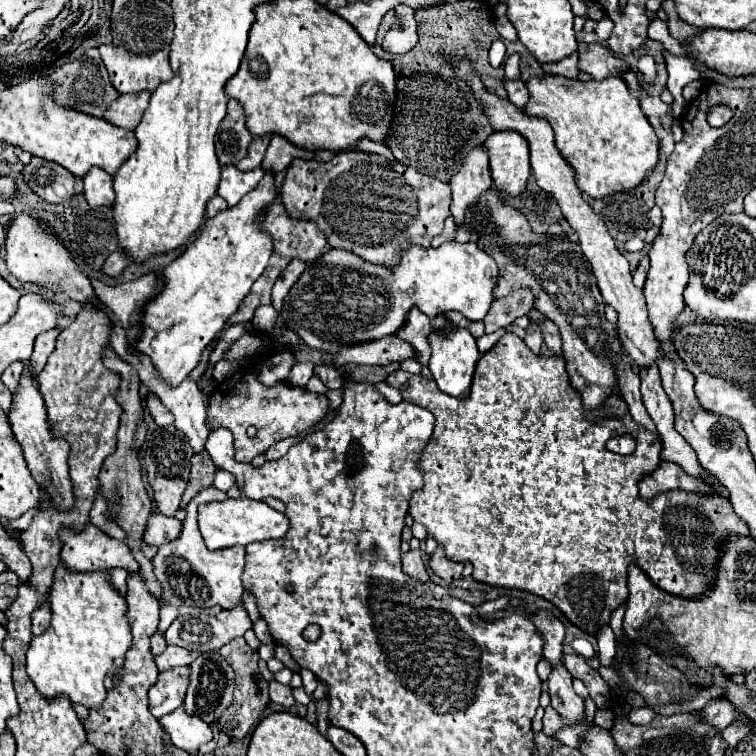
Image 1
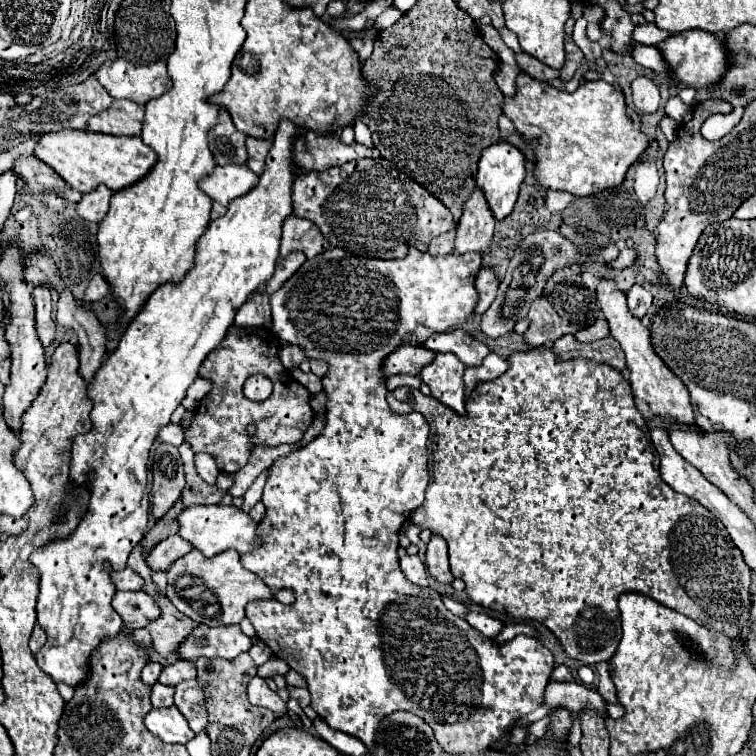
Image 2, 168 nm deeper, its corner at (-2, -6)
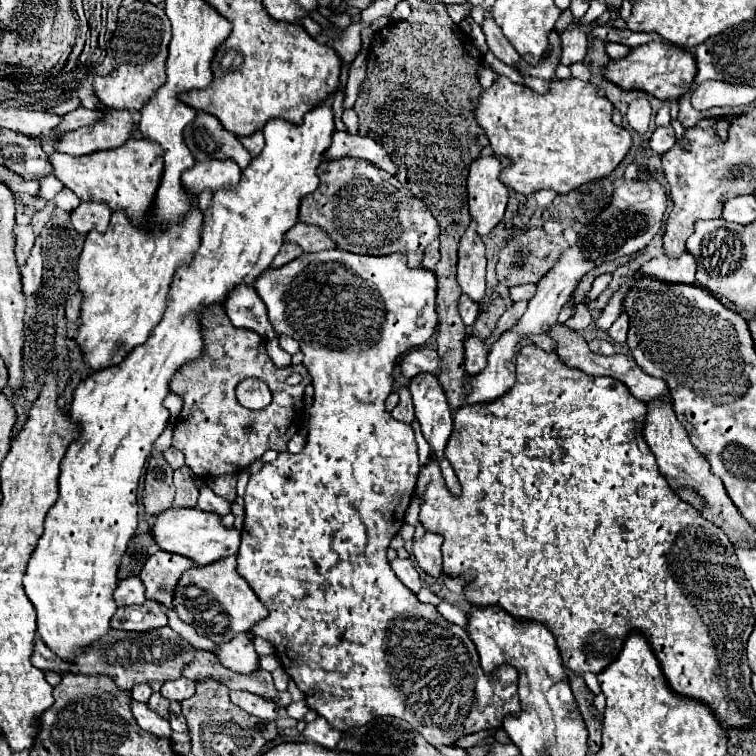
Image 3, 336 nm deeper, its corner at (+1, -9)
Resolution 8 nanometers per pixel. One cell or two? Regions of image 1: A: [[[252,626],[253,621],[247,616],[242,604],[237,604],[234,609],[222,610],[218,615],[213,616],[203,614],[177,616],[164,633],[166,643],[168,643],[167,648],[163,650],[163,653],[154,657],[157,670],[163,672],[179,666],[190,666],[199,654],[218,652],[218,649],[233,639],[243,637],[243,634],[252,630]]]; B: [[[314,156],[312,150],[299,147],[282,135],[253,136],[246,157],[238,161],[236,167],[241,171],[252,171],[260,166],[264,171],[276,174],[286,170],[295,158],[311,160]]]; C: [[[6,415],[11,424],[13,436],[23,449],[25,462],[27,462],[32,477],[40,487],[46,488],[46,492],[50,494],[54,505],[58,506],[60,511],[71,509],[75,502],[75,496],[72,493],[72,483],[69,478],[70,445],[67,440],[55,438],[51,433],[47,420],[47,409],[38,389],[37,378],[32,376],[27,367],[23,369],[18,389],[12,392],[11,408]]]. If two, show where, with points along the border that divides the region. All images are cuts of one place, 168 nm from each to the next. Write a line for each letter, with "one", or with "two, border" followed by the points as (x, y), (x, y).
A: two, border (168, 645), (174, 644), (187, 649), (195, 649), (199, 653)
B: two, border (272, 134), (265, 150), (260, 165)
C: one

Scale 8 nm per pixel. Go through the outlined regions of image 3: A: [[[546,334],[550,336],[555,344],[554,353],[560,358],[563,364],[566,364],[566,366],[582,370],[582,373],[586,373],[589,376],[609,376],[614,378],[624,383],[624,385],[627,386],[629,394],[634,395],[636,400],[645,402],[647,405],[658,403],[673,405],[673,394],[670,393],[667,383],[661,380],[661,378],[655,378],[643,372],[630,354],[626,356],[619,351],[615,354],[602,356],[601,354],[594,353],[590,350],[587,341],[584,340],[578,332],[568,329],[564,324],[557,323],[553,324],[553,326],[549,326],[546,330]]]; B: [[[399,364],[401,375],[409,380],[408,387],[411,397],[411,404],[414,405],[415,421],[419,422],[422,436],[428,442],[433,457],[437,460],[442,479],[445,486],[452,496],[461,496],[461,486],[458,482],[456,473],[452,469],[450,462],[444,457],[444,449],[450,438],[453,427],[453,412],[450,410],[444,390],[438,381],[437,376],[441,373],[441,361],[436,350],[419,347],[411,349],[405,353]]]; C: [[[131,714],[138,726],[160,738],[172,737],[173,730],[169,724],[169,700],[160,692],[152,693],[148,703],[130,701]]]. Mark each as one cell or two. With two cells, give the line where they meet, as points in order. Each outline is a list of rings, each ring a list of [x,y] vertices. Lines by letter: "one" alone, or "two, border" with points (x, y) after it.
A: one
B: two, border (436, 377), (431, 373), (421, 372), (409, 380)
C: two, border (147, 703), (155, 713), (168, 720)

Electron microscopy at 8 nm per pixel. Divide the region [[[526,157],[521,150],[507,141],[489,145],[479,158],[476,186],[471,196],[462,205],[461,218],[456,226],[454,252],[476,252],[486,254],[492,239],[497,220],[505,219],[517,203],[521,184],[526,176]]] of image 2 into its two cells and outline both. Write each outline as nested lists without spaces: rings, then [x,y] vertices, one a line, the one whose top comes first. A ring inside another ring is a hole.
[[[500,141],[489,145],[482,151],[479,158],[478,173],[476,175],[476,186],[485,193],[486,203],[493,212],[495,219],[505,219],[514,209],[517,203],[521,184],[526,176],[526,157],[521,150],[507,141]]]
[[[475,186],[471,196],[462,205],[461,218],[456,226],[454,252],[476,252],[486,254],[497,223],[493,212],[486,203],[485,193]]]

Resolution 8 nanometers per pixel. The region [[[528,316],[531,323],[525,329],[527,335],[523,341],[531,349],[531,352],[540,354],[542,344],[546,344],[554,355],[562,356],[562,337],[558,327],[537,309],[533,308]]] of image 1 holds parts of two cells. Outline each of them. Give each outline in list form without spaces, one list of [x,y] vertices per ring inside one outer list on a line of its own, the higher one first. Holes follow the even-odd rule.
[[[532,309],[528,313],[531,322],[538,322],[543,333],[544,344],[550,349],[554,355],[562,356],[562,337],[558,327],[552,323],[547,317],[544,317],[537,309]]]
[[[531,322],[525,331],[527,331],[527,335],[525,335],[523,341],[528,345],[532,353],[540,354],[541,346],[544,344],[540,324],[538,324],[538,322]]]

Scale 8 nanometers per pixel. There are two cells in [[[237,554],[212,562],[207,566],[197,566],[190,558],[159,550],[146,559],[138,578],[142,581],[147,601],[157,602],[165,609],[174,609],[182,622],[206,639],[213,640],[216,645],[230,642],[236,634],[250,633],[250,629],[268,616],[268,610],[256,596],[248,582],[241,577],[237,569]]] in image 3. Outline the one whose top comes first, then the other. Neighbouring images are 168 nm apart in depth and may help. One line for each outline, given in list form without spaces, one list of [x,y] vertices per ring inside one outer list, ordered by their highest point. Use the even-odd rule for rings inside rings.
[[[159,550],[146,559],[138,578],[142,581],[147,601],[173,609],[176,585],[182,575],[195,566],[190,558]]]
[[[237,554],[212,562],[207,566],[192,566],[187,570],[176,585],[173,606],[176,614],[182,622],[206,639],[213,640],[216,645],[230,642],[236,634],[250,633],[250,629],[268,616],[268,610],[262,601],[256,596],[248,582],[241,577],[237,569]]]

